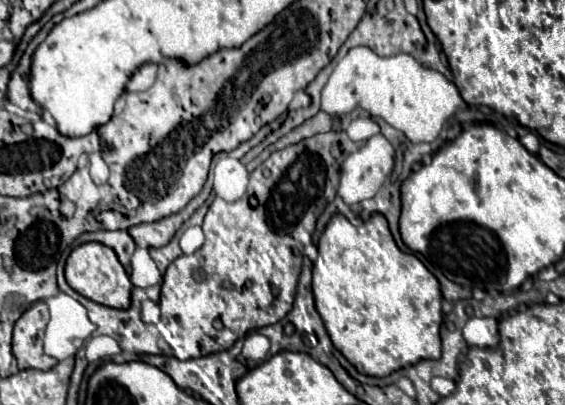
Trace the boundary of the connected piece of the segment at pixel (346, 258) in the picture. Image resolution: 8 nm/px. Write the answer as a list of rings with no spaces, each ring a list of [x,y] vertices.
[[[335,213],[317,247],[323,261],[313,269],[317,313],[335,349],[361,375],[387,377],[421,357],[441,357],[441,285],[413,253],[403,253],[397,247],[381,213],[359,227]]]

